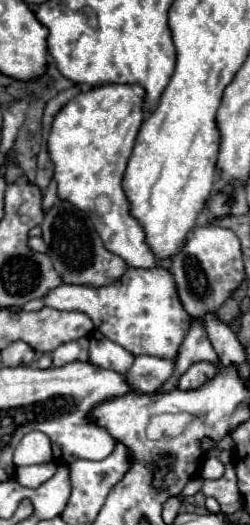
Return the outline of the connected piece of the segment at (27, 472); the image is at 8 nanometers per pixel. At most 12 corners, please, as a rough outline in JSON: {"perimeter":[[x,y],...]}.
{"perimeter":[[56,464],[20,466],[16,480],[26,488],[38,488],[52,478]]}

